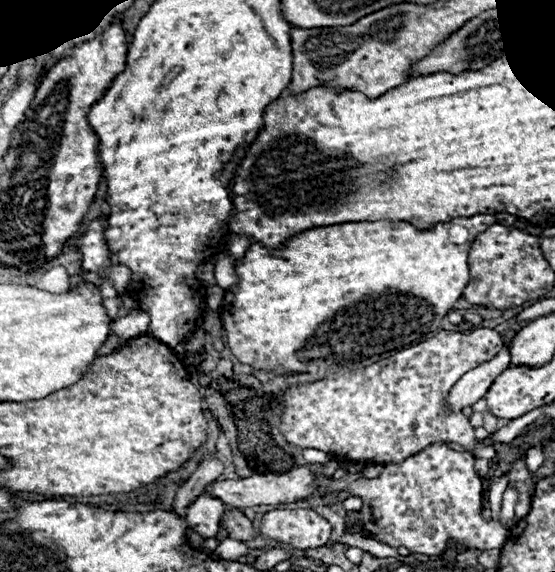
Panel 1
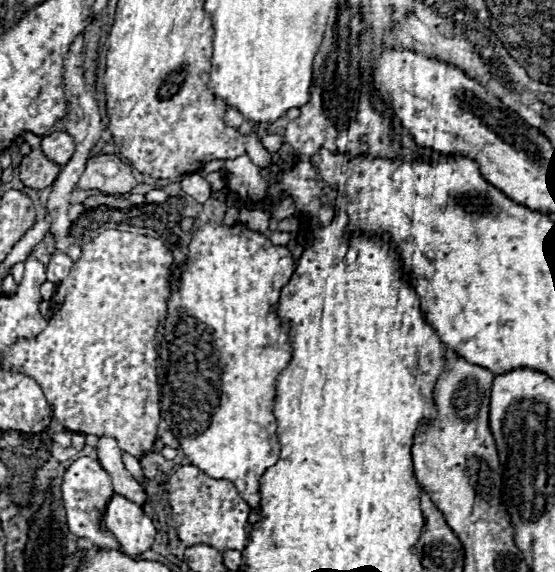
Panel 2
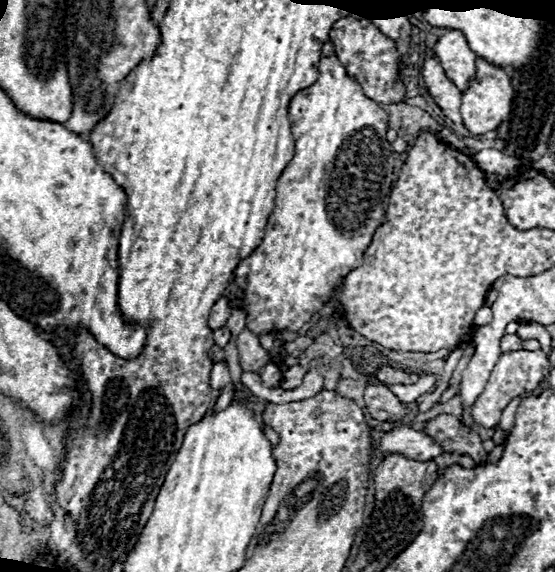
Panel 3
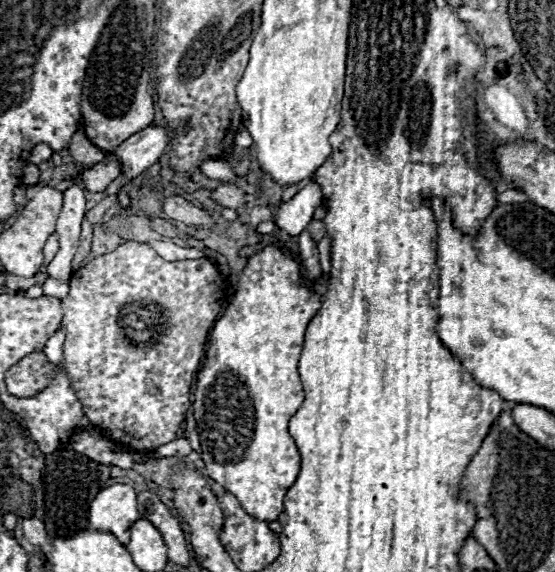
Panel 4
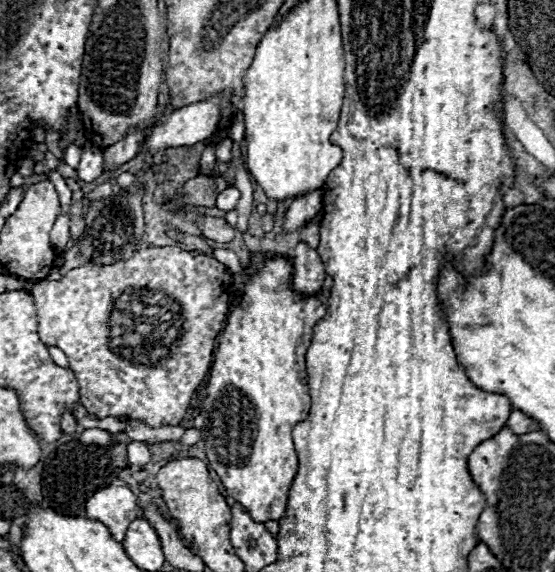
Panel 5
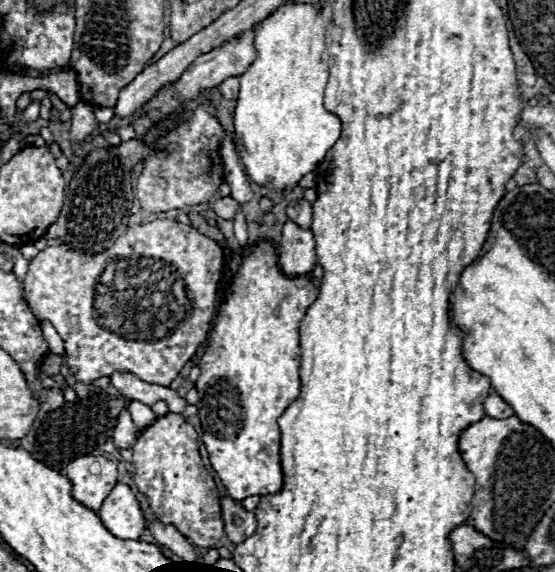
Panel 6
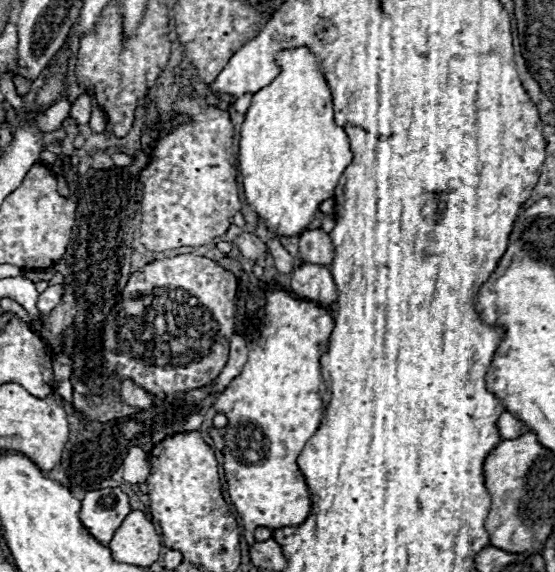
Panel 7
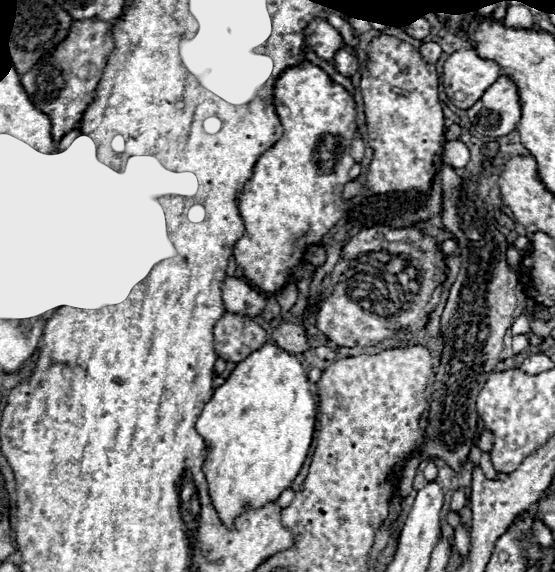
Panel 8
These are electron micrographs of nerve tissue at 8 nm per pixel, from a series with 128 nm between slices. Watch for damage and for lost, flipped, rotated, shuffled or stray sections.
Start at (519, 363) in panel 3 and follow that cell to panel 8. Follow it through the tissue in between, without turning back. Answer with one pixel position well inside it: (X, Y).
(522, 411)

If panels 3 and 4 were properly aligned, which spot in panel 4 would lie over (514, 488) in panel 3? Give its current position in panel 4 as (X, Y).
(3, 139)

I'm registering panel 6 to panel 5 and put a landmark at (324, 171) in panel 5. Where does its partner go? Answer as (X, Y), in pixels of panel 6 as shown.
(316, 146)

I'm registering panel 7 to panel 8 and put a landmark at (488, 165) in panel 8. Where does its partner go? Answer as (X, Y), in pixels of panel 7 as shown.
(98, 458)

